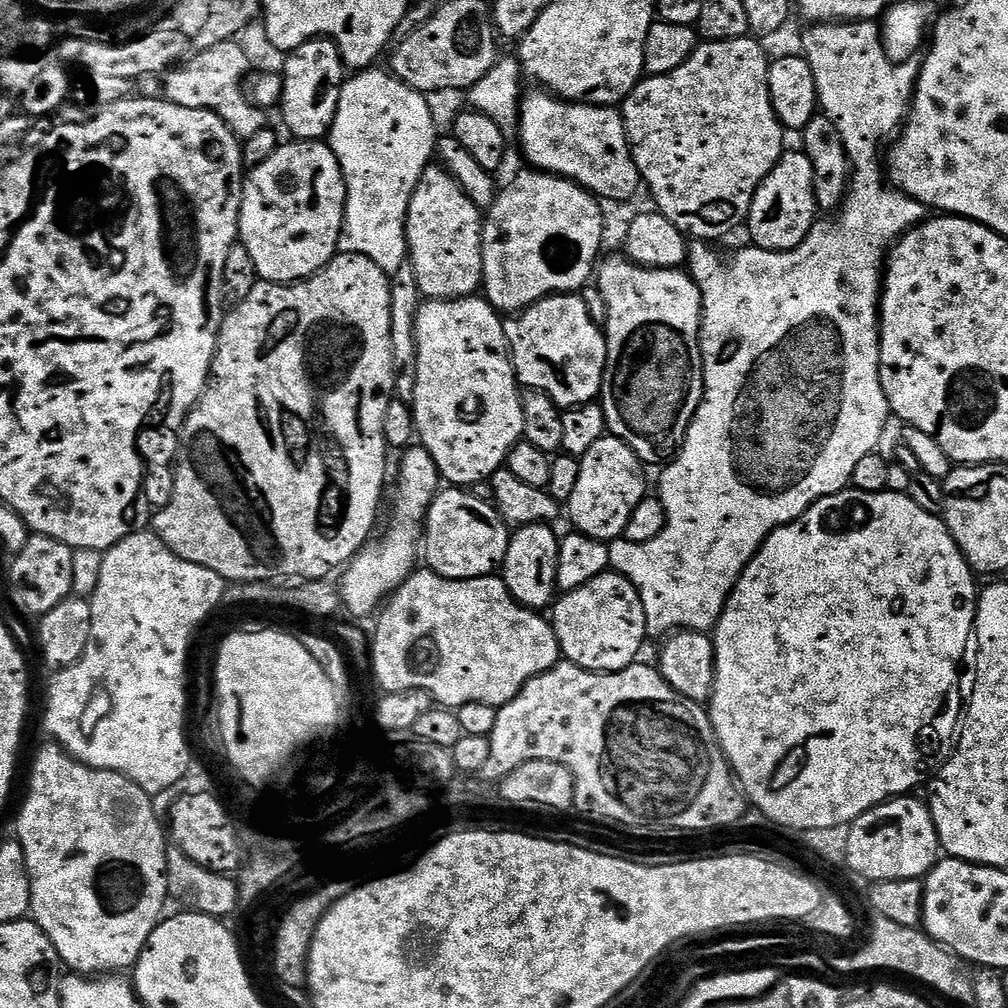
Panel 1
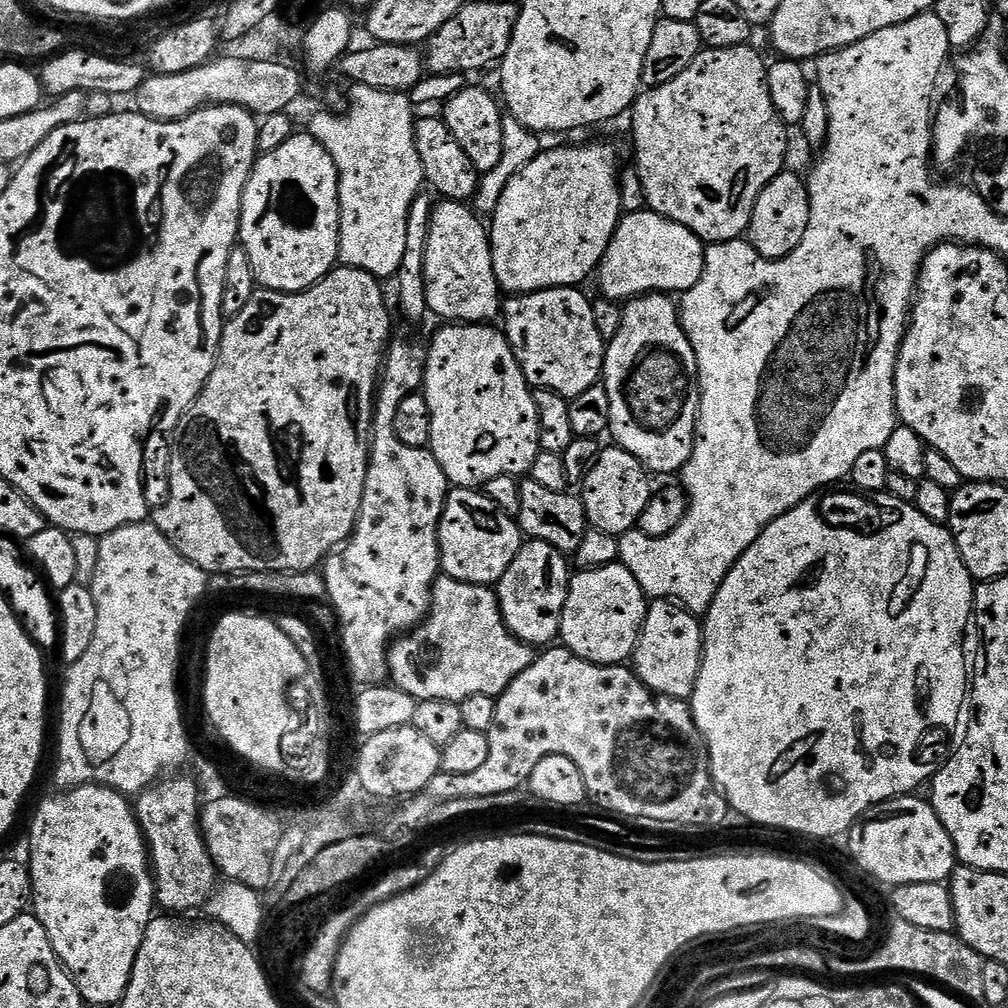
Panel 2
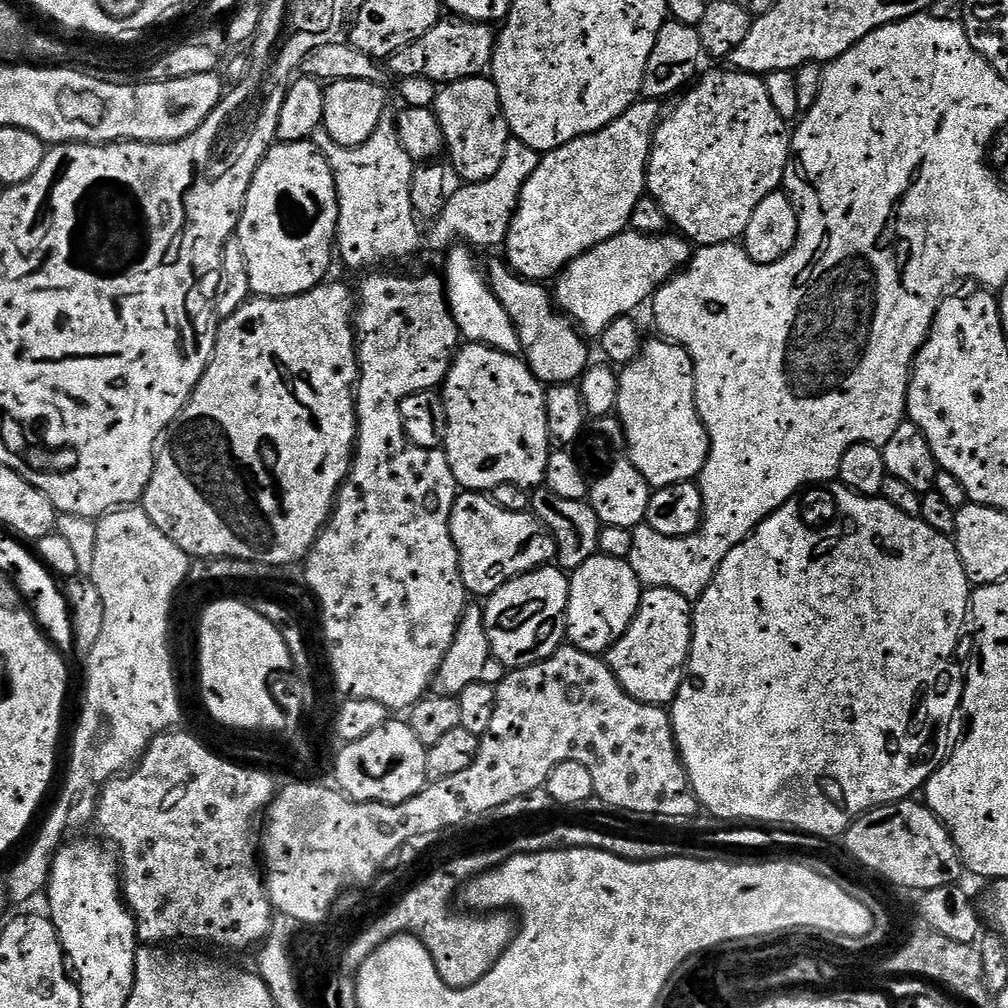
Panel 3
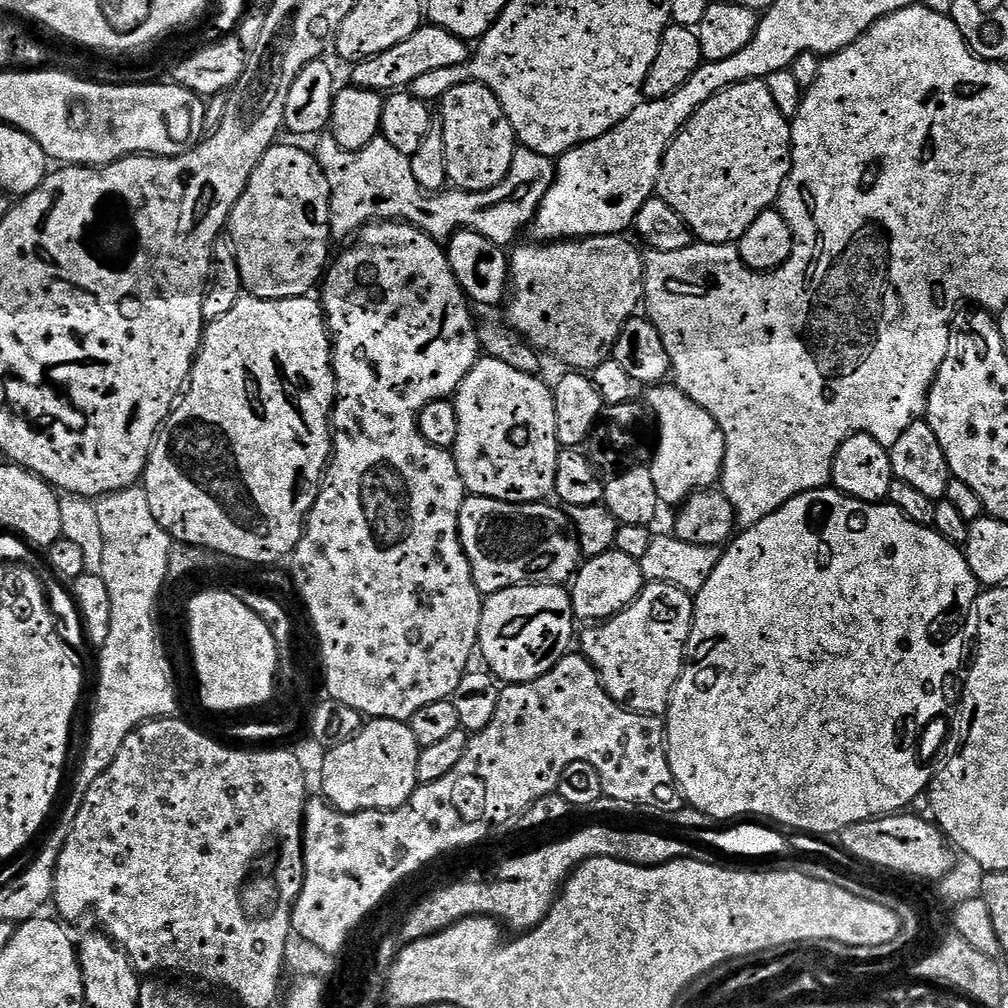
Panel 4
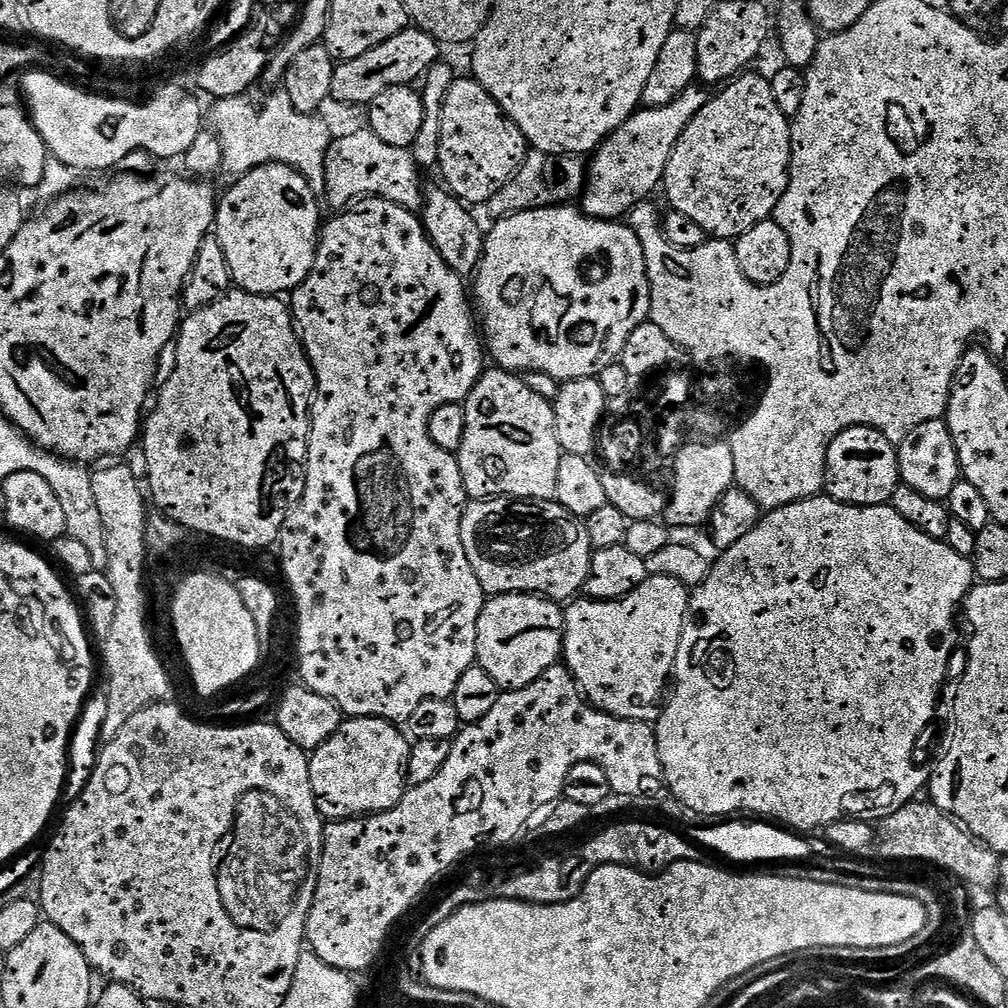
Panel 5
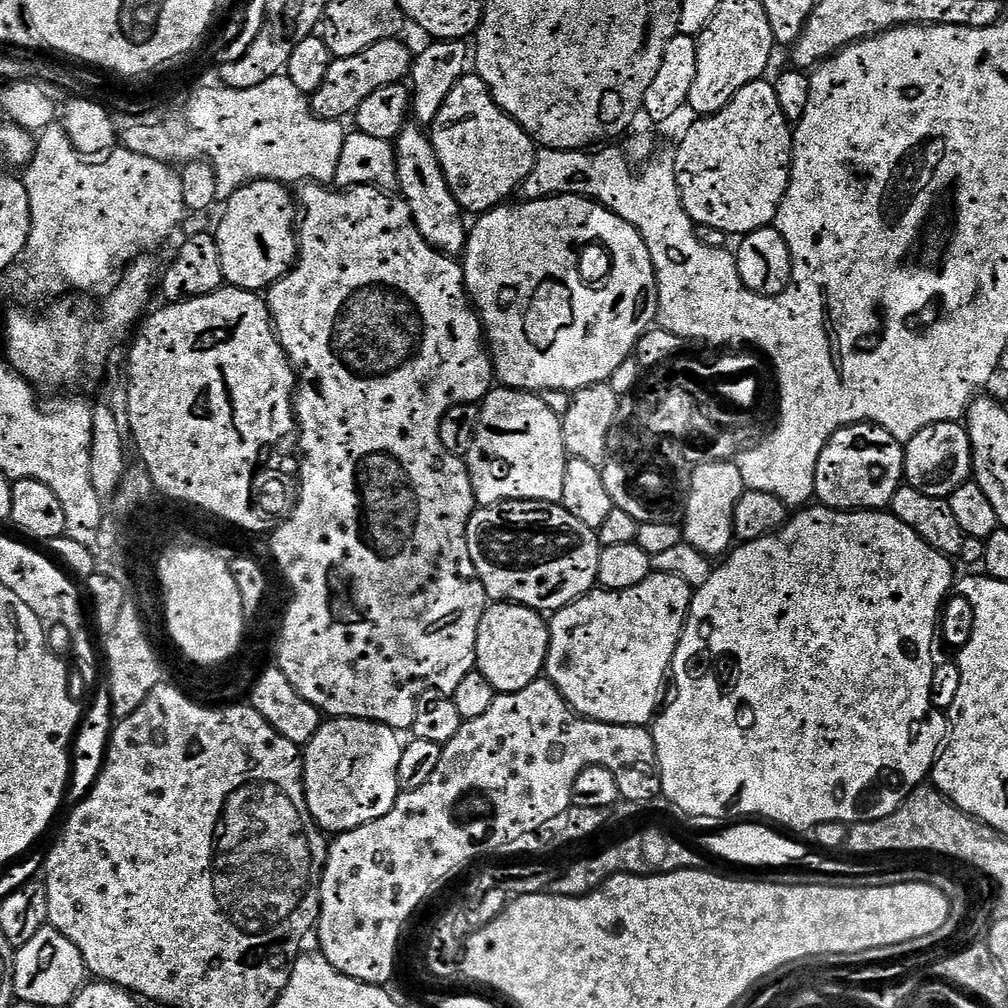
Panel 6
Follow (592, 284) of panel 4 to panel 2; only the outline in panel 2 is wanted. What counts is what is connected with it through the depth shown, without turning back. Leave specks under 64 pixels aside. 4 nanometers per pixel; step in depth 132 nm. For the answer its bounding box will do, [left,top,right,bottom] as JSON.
[598,210,705,302]

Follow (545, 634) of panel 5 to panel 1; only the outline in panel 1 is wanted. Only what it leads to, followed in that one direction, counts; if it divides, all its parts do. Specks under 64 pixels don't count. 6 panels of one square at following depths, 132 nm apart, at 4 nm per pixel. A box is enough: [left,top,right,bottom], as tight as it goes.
[502,524,561,610]

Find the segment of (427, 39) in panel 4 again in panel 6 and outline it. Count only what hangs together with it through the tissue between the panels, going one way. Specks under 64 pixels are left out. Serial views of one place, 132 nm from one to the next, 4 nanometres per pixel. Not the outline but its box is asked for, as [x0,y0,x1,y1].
[311,38,414,121]

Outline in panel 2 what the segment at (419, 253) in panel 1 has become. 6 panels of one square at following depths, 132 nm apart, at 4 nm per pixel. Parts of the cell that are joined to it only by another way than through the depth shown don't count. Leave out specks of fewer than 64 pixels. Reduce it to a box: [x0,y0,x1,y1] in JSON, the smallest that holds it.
[426,199,502,324]

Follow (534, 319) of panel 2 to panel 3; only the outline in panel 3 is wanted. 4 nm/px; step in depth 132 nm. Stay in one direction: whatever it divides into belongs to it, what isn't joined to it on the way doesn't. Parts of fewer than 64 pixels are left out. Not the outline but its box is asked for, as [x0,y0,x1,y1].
[487,259,590,386]

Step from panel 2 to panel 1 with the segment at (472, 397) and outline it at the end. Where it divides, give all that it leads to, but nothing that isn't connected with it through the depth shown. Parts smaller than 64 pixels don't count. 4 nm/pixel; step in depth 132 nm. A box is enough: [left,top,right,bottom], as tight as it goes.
[411,295,524,486]

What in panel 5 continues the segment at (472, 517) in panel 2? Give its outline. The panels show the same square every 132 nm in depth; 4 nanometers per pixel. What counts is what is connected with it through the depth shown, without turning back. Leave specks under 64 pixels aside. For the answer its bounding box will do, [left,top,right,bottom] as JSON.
[462,499,594,602]

